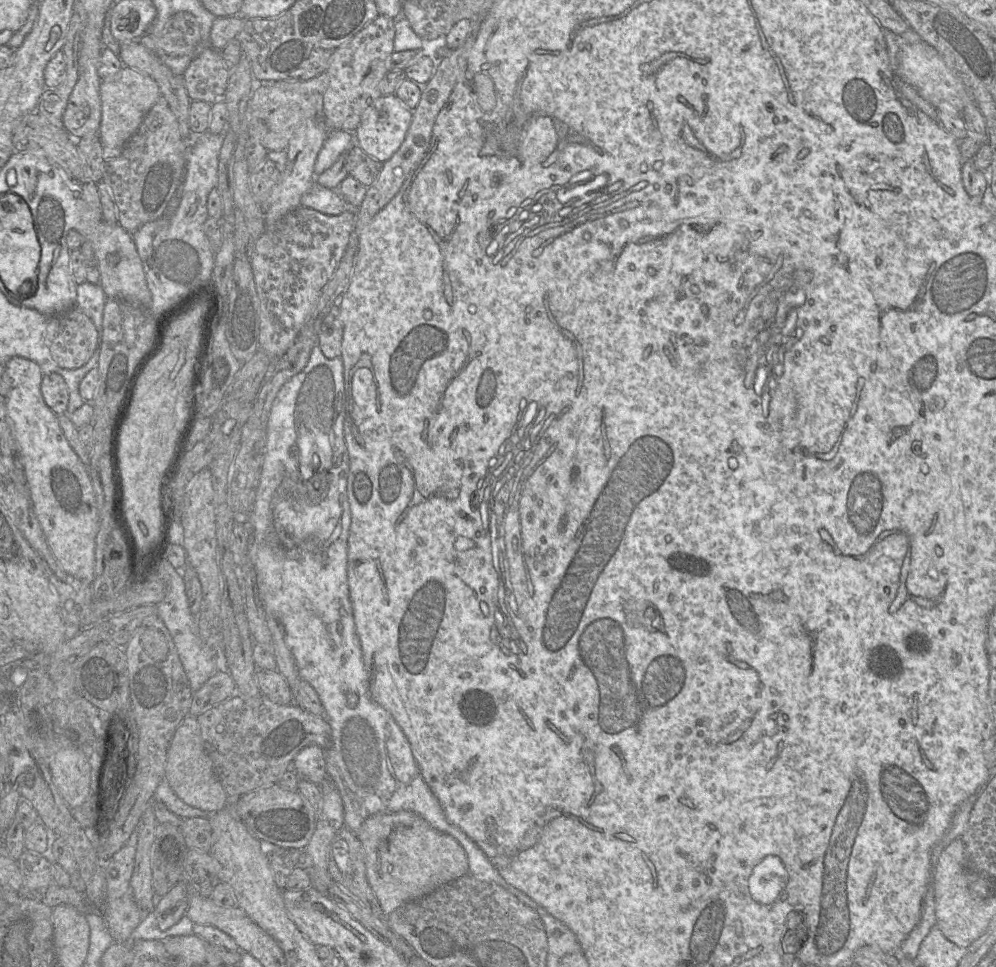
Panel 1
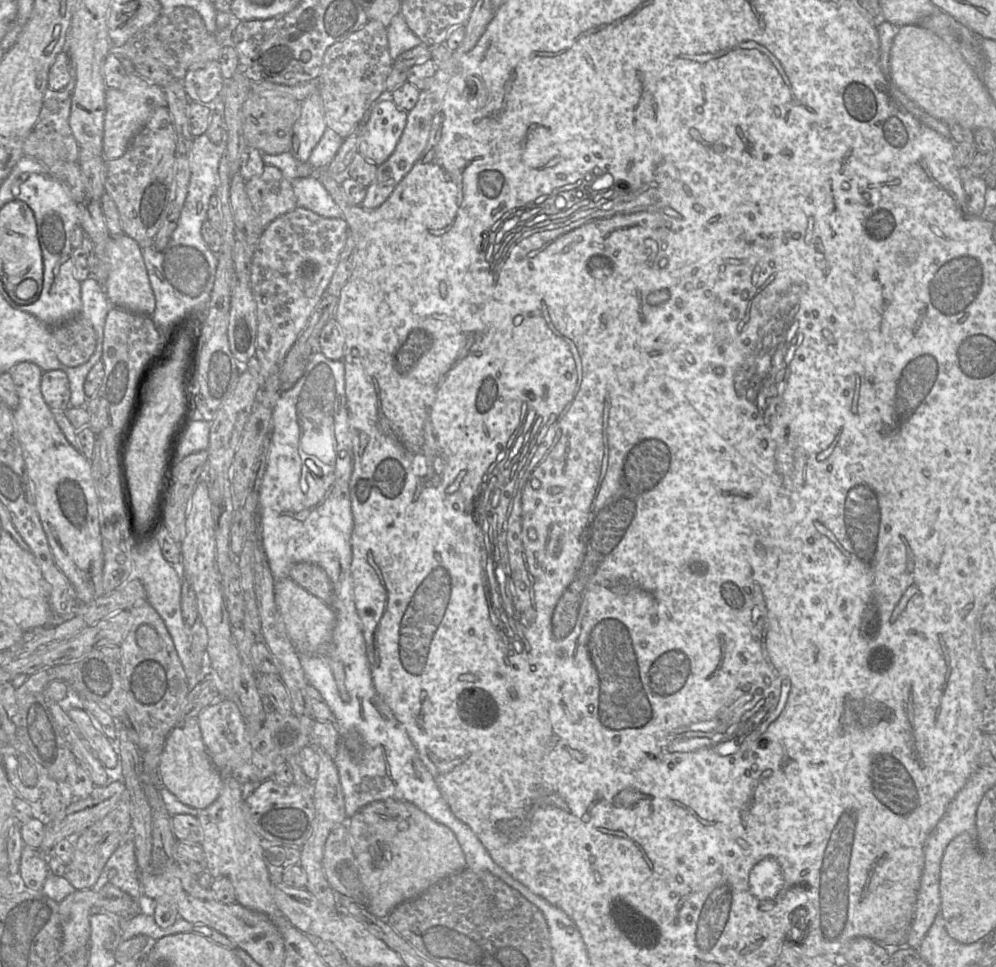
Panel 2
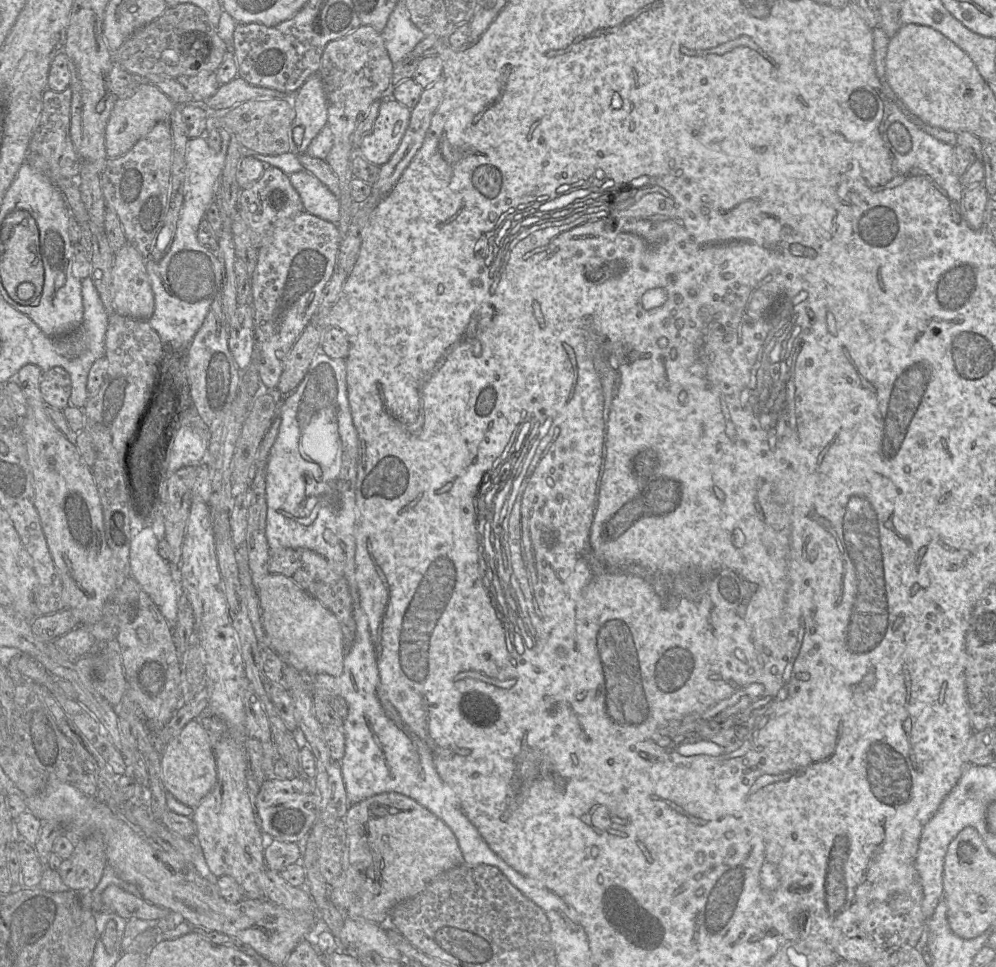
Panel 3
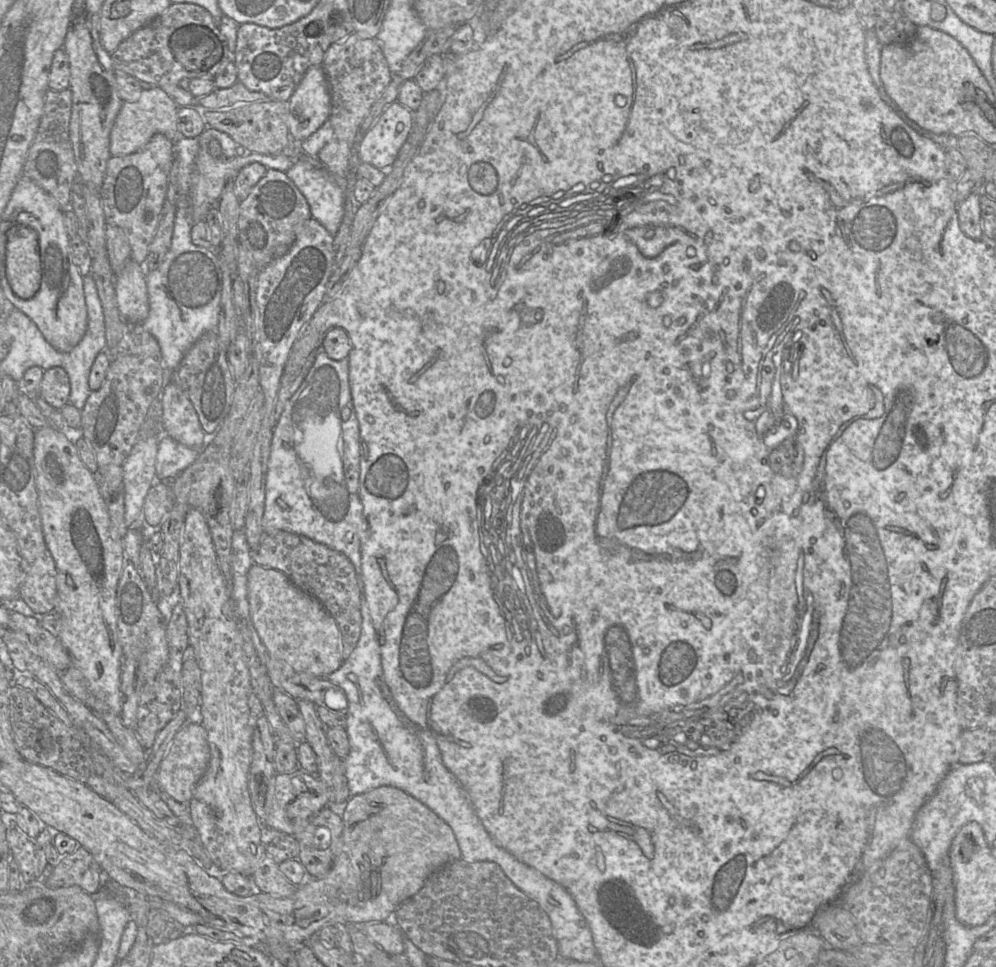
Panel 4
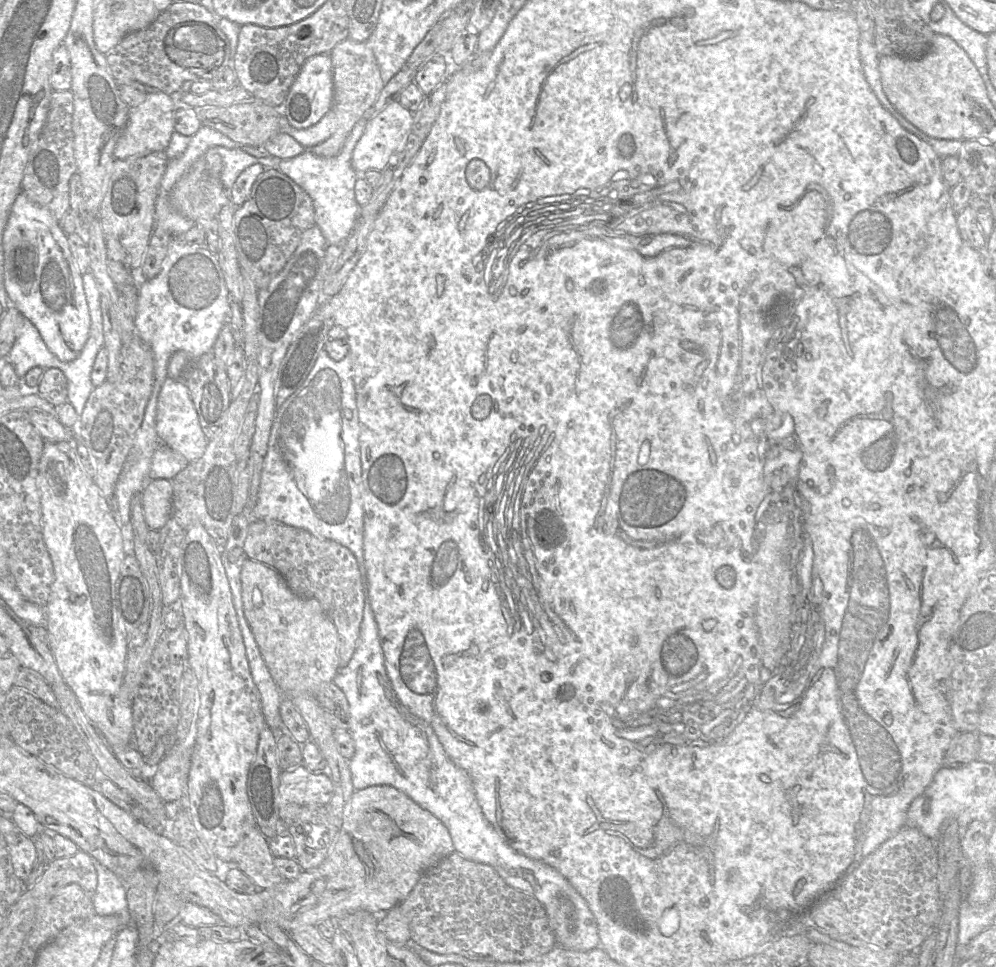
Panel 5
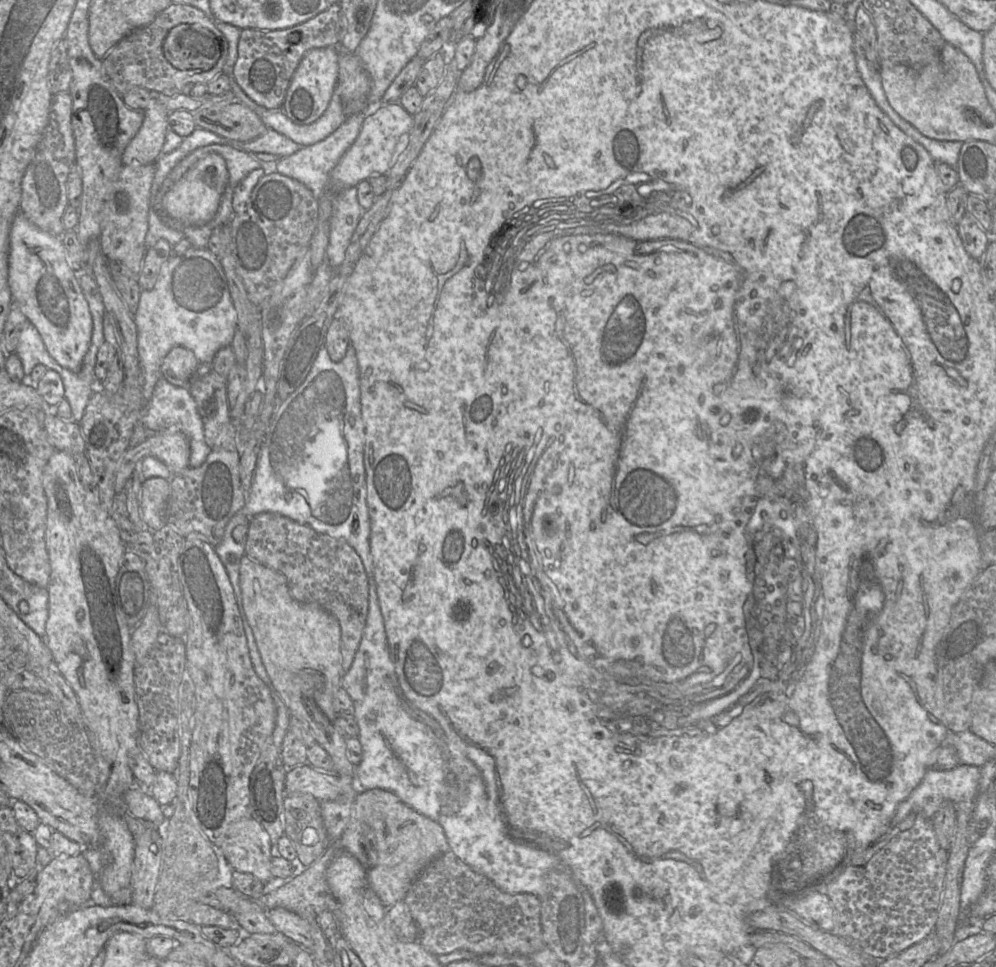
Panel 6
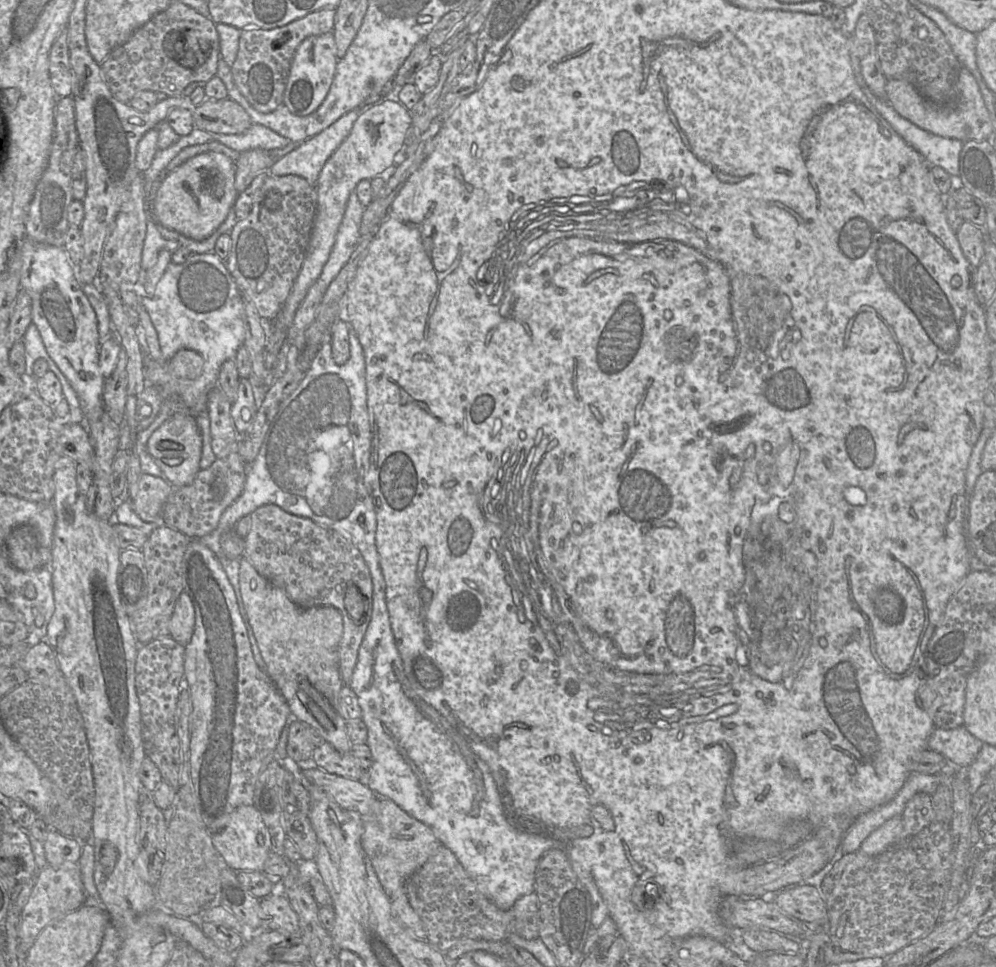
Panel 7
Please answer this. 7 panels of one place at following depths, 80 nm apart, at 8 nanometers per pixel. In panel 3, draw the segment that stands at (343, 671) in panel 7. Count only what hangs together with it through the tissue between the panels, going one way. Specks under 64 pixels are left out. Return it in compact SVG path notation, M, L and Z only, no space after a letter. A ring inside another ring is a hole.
M305 548L269 549L268 571L283 574L298 584L303 590L319 600L338 619L344 643L344 655L352 646L356 635L356 621L353 614L353 601L349 584L341 568L333 561Z

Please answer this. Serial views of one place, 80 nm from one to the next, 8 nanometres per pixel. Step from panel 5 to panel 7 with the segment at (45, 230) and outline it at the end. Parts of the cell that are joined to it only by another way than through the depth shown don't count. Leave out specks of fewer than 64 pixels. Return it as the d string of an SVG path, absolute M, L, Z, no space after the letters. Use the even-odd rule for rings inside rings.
M27 238L24 240L24 244L22 247L22 267L21 267L21 276L20 276L20 286L21 289L24 289L32 300L32 323L34 323L42 337L47 353L52 358L52 360L56 363L61 372L65 375L72 388L75 390L81 405L81 409L84 414L85 423L88 422L96 422L105 411L103 404L103 389L104 389L104 381L105 378L102 375L99 368L99 358L100 358L100 343L99 343L99 332L98 332L98 323L97 317L94 309L92 308L89 300L86 295L82 291L82 285L79 283L77 279L76 268L70 262L68 255L63 247L56 247L42 243L35 243Z

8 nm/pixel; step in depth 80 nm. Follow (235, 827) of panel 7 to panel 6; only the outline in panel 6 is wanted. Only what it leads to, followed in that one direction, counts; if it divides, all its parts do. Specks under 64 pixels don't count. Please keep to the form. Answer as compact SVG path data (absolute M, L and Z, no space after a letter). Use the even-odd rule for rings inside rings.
M253 817L231 824L220 849L234 870L250 873L264 884L273 878L270 837Z

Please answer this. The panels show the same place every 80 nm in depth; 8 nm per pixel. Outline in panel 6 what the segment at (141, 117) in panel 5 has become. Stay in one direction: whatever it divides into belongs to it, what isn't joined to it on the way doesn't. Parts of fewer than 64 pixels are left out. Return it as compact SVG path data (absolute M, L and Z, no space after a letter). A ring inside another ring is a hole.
M150 99L144 109L141 128L124 150L123 165L146 165L157 161L169 130L169 113L160 101Z

